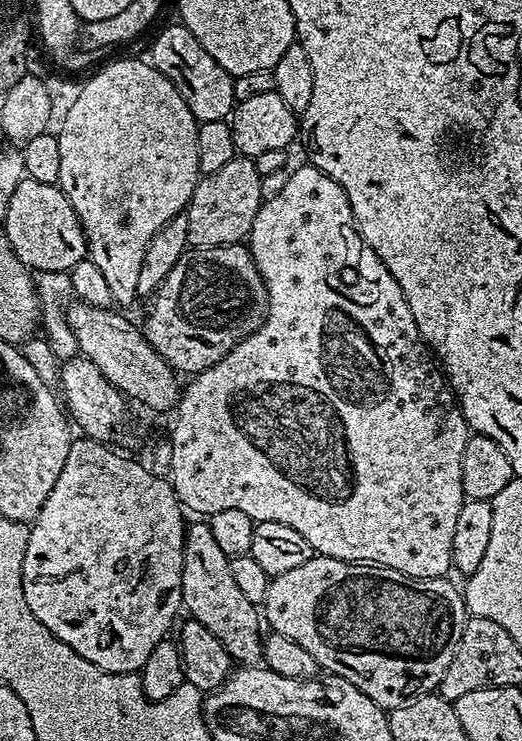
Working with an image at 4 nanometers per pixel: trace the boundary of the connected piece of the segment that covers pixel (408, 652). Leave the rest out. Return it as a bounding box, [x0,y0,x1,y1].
[262,554,466,710]

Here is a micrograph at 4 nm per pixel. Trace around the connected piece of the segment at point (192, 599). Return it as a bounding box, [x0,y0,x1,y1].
[180,522,262,666]

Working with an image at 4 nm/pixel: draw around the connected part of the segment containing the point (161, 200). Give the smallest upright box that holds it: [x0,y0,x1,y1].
[58,60,200,305]

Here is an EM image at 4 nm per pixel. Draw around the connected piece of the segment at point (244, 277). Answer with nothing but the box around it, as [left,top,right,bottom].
[142,243,268,374]

